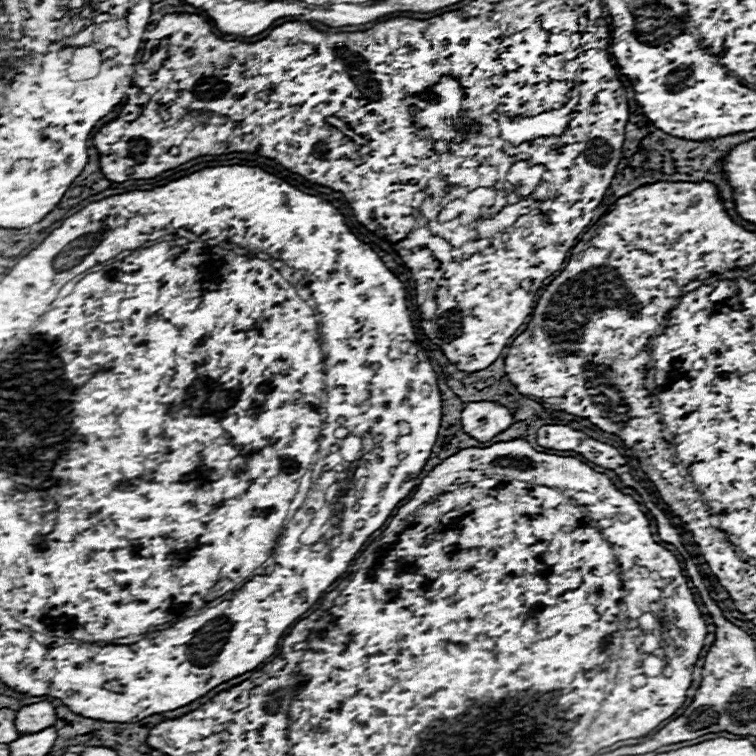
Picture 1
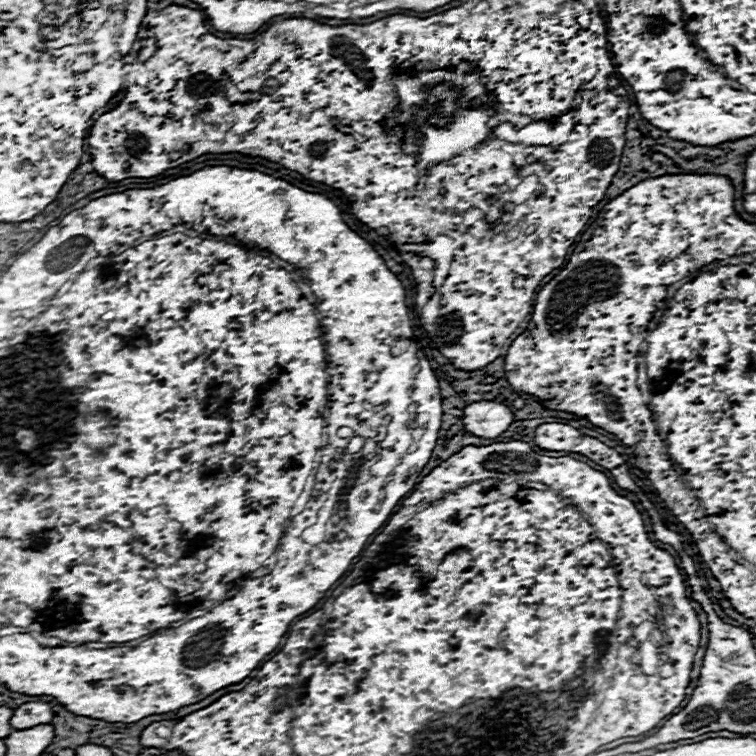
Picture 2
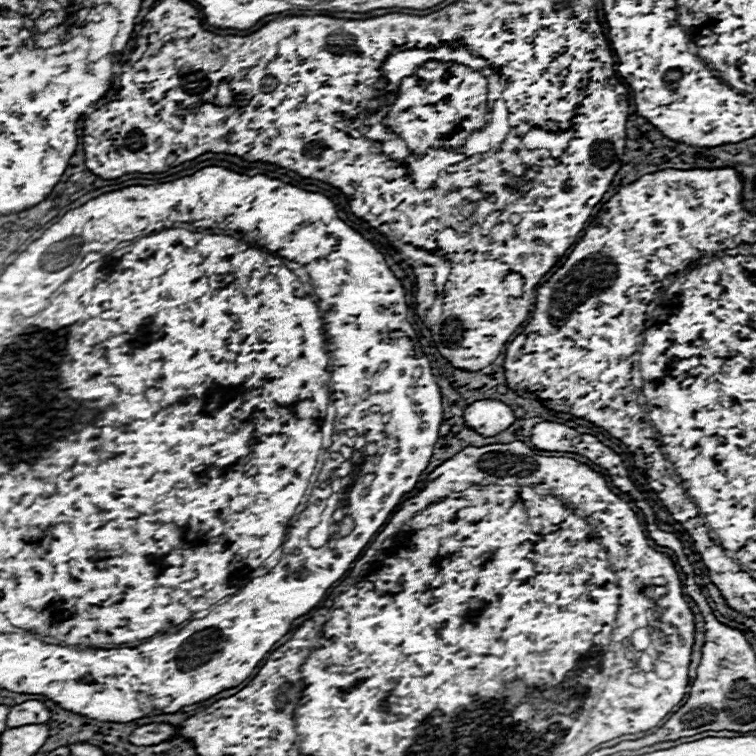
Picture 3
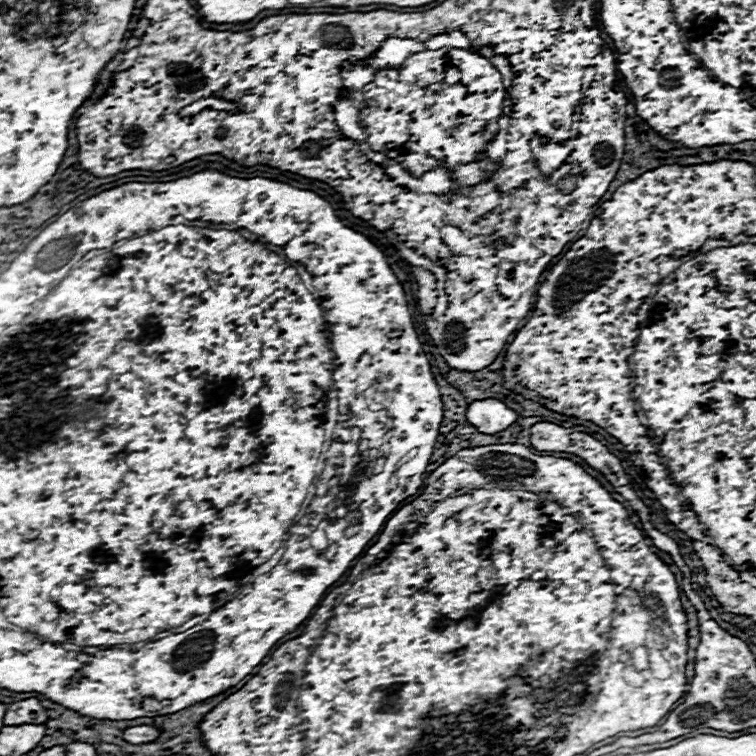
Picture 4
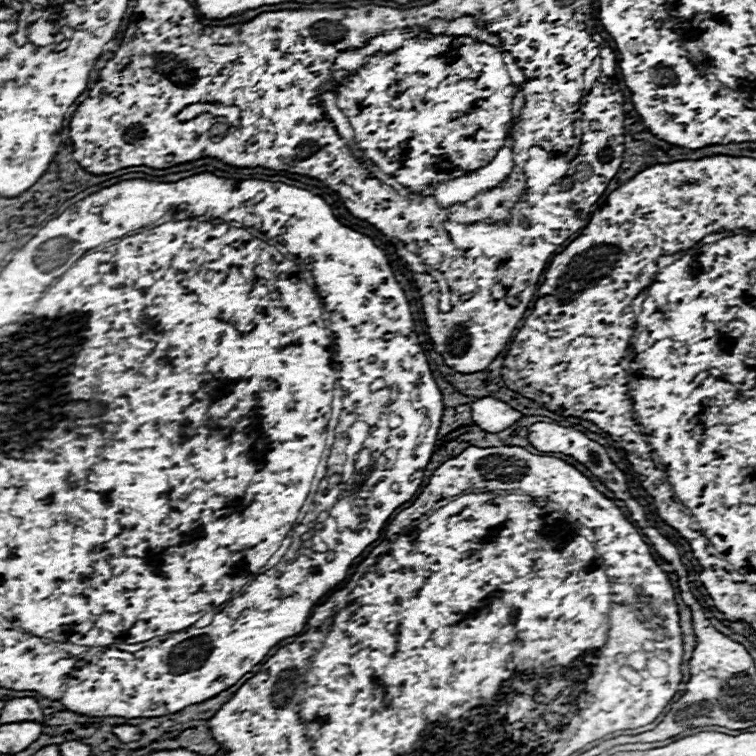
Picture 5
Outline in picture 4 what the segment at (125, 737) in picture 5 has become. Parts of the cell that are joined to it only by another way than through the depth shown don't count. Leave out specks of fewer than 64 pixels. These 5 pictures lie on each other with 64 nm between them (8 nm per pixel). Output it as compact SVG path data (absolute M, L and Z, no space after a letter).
M134 726L134 728L126 728L124 730L124 740L130 744L142 744L142 742L150 742L156 740L160 736L162 730L154 728L154 726Z

